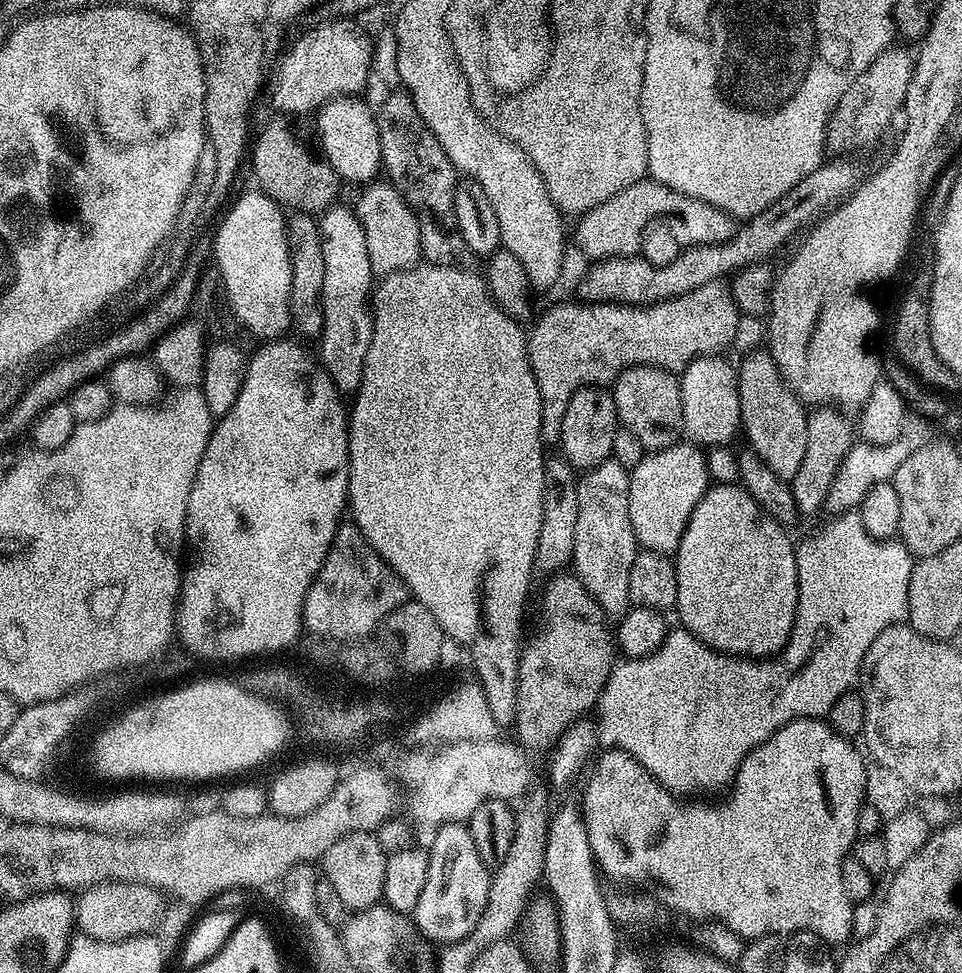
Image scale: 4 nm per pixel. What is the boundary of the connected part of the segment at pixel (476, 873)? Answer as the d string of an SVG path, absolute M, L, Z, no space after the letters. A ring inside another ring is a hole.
M446 823L437 827L431 834L433 834L432 845L427 845L426 848L428 854L426 886L422 886L422 894L418 897L414 923L417 932L425 941L437 940L437 945L443 946L466 938L466 934L474 930L478 918L482 918L482 910L486 910L492 877L482 858L478 858L478 850L474 847L474 838L470 838L467 823Z

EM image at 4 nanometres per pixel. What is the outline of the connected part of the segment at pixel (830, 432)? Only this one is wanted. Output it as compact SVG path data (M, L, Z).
M820 406L808 412L806 458L802 458L802 466L798 466L798 474L790 481L796 511L801 517L812 516L816 511L824 508L826 498L830 494L830 482L834 482L834 474L838 474L840 464L852 449L854 424L844 416L847 415L841 409L831 406Z

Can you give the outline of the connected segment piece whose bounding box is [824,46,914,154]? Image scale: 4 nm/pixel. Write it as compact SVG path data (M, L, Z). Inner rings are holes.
M888 47L871 66L866 70L862 70L862 74L858 74L858 78L854 78L854 82L850 82L846 94L842 94L838 106L828 120L828 128L824 132L824 143L829 153L852 154L848 152L854 151L855 148L864 148L867 144L874 143L891 126L892 119L895 116L897 119L898 113L904 107L906 88L910 86L914 56L911 51L907 52L904 48L896 47Z

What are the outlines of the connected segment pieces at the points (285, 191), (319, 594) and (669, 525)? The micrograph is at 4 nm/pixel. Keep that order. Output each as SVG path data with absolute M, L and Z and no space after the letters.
M280 119L284 120L270 121L261 130L260 137L257 140L255 137L250 148L251 175L256 175L260 183L257 184L259 191L276 201L281 209L293 213L323 214L337 203L342 181L324 157L323 151L315 143L308 144L306 137L299 136L288 121L291 119Z
M344 522L337 528L330 550L306 594L302 624L311 635L327 636L330 640L368 638L409 596L396 571L368 545L355 523Z
M684 443L649 451L642 462L630 470L630 523L641 549L667 556L675 554L698 502L710 487L705 453L695 443Z

